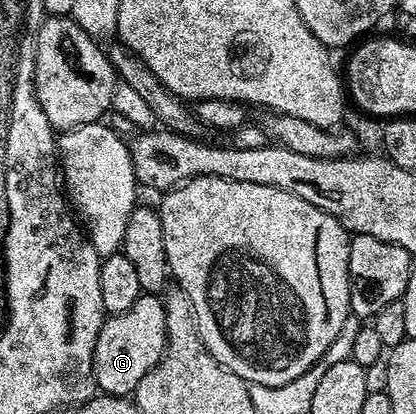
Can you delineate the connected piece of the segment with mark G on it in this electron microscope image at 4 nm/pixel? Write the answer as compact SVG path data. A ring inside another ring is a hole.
M144 292L133 308L104 317L91 365L96 387L105 394L134 395L137 384L141 384L142 378L163 359L166 347L163 299L159 294Z

